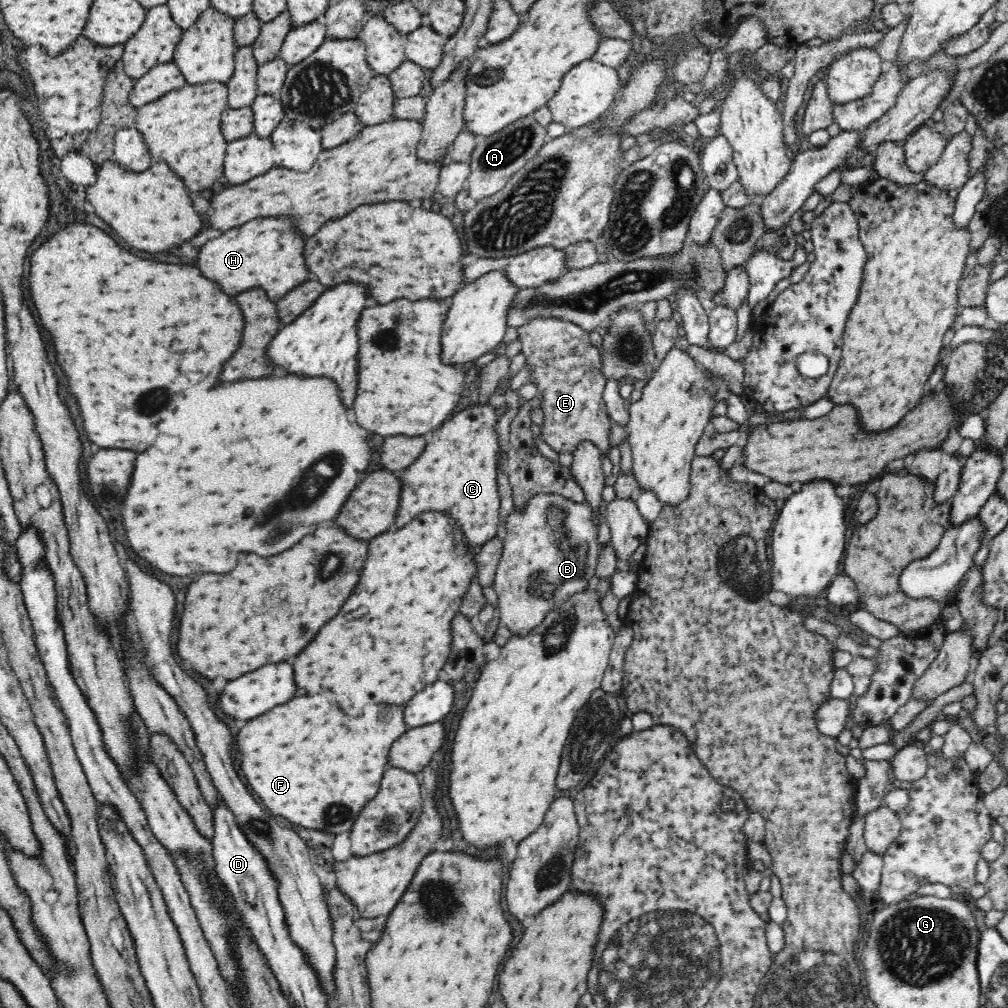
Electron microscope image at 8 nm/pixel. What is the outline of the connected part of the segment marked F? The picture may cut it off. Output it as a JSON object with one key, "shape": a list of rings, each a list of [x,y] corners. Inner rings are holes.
{"shape":[[[332,692],[292,698],[290,702],[246,721],[246,726],[239,725],[242,730],[236,736],[236,752],[240,756],[240,770],[266,810],[274,816],[282,816],[302,828],[322,830],[335,836],[342,834],[351,830],[366,802],[377,796],[380,778],[388,764],[388,750],[408,729],[402,710],[402,706],[366,706],[360,718],[346,718]]]}

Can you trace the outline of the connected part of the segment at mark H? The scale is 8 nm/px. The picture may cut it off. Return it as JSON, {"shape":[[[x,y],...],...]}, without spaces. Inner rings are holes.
{"shape":[[[258,218],[208,240],[200,248],[196,264],[206,278],[216,280],[230,296],[259,286],[270,301],[277,303],[294,287],[310,279],[302,250],[304,238],[296,234],[288,218]]]}

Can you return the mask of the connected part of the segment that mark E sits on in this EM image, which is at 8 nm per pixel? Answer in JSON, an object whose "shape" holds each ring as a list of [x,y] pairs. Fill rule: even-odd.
{"shape":[[[554,318],[537,319],[518,327],[516,332],[521,344],[520,353],[526,358],[529,383],[536,386],[536,398],[541,402],[543,421],[539,426],[539,438],[558,456],[565,452],[572,455],[581,442],[594,443],[606,455],[610,449],[608,434],[611,422],[603,399],[607,378],[603,374],[568,372],[574,370],[574,366],[582,366],[582,370],[594,370],[598,364],[598,368],[602,368],[599,349],[592,346],[590,335],[576,324]]]}

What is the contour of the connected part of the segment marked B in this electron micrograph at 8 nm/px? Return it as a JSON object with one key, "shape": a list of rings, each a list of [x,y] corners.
{"shape":[[[535,494],[528,503],[528,506],[523,510],[523,513],[513,511],[506,519],[506,538],[503,542],[503,554],[497,569],[495,570],[495,579],[493,589],[496,591],[497,604],[500,624],[506,626],[512,634],[523,637],[526,636],[533,628],[540,626],[545,616],[552,610],[558,608],[566,599],[569,599],[574,594],[580,594],[588,588],[591,578],[596,575],[596,565],[599,561],[600,548],[598,547],[597,537],[598,532],[595,525],[592,523],[592,511],[586,503],[572,503],[572,501],[562,498],[560,495]]]}

